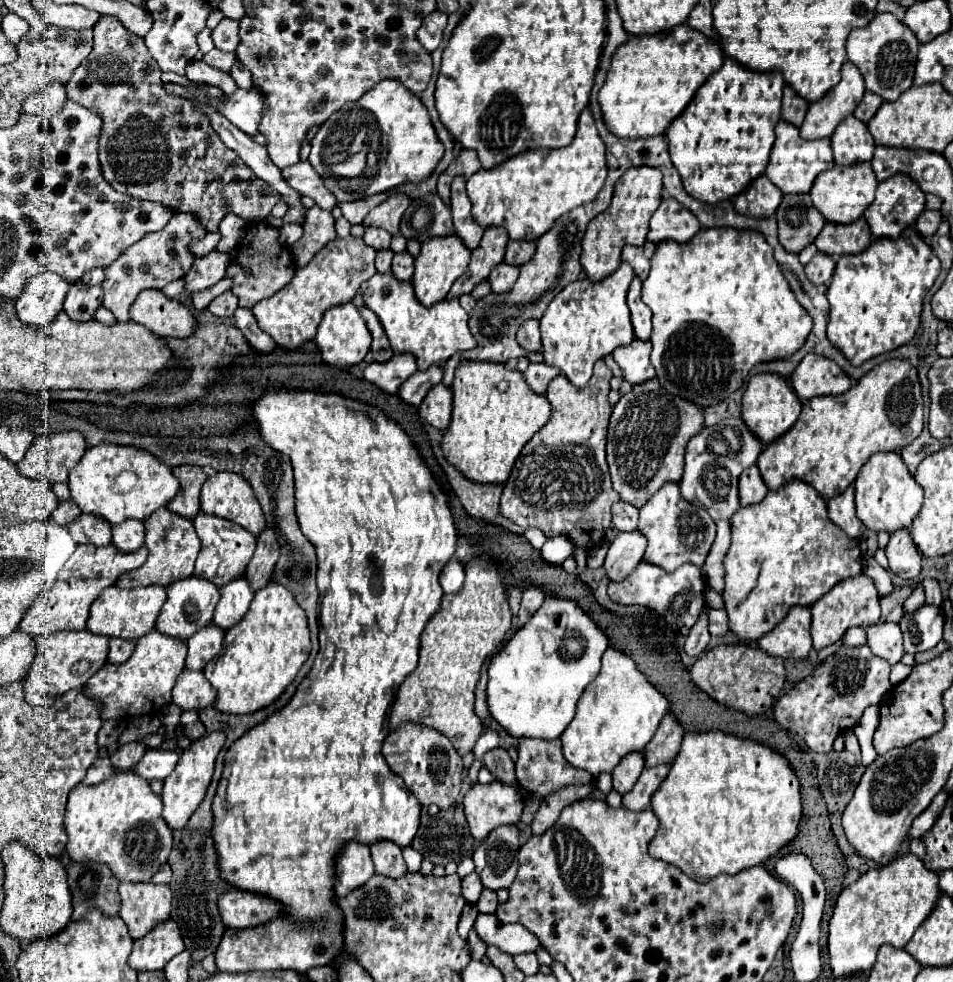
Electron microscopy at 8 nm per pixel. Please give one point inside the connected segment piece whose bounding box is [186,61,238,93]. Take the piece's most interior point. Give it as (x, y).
(197, 71)

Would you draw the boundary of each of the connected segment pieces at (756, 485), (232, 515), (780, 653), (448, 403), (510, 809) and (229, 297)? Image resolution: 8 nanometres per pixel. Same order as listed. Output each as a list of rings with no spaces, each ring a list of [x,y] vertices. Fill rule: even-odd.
[[[752,465],[752,467],[746,469],[746,471],[742,471],[738,489],[740,489],[740,505],[742,505],[742,507],[760,503],[760,501],[764,499],[764,495],[768,493],[766,483],[762,481],[762,477],[760,477],[756,465]]]
[[[218,471],[206,479],[200,495],[200,509],[226,517],[252,535],[258,535],[266,527],[262,507],[258,505],[250,483],[230,471]]]
[[[794,605],[786,617],[772,629],[772,633],[766,633],[758,639],[758,647],[774,657],[794,657],[802,659],[808,657],[808,651],[812,649],[810,639],[810,609],[802,605]]]
[[[442,383],[434,385],[420,403],[418,413],[430,425],[438,427],[440,431],[446,431],[452,417],[452,391]]]
[[[492,781],[488,785],[474,783],[472,789],[464,797],[464,813],[466,813],[470,833],[482,841],[492,829],[506,825],[506,823],[516,823],[522,813],[522,801],[514,793],[514,789],[510,789],[508,785],[502,785],[500,781]]]
[[[226,291],[208,305],[208,311],[212,311],[218,317],[232,317],[236,307],[238,307],[238,297],[234,297],[234,293]]]

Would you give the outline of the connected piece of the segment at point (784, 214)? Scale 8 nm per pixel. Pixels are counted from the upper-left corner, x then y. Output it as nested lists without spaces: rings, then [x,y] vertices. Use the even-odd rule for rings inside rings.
[[[810,193],[794,197],[784,195],[776,211],[776,221],[778,239],[790,253],[798,253],[812,243],[824,225],[824,217],[818,213],[818,209],[814,209]]]

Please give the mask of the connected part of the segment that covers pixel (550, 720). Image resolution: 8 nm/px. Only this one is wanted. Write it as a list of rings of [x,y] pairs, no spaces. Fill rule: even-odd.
[[[546,597],[542,607],[522,625],[492,657],[488,667],[488,687],[486,687],[486,703],[492,717],[506,729],[512,737],[540,737],[540,739],[554,739],[560,737],[566,725],[574,719],[576,705],[580,695],[584,693],[586,685],[594,681],[600,671],[600,657],[610,645],[606,633],[594,625],[594,619],[582,613],[582,607],[574,605],[574,601],[566,601],[566,597]],[[570,633],[584,637],[584,653],[578,659],[564,659],[560,653],[562,639]]]

